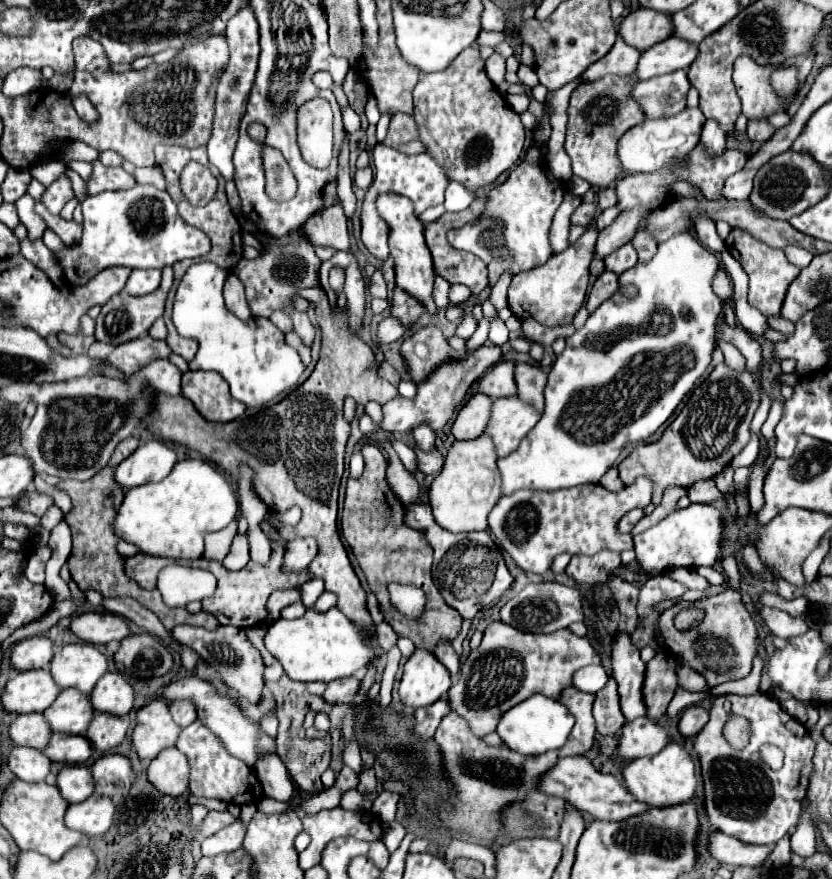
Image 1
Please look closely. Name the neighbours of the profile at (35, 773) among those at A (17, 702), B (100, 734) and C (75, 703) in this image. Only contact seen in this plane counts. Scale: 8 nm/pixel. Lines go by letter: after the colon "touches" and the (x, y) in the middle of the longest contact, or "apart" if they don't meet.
A: apart
B: apart
C: apart

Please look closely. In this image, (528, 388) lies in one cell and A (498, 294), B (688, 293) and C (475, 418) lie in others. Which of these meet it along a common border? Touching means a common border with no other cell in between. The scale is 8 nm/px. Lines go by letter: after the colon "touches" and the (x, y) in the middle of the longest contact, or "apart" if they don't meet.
A: apart
B: touches (543, 391)
C: apart

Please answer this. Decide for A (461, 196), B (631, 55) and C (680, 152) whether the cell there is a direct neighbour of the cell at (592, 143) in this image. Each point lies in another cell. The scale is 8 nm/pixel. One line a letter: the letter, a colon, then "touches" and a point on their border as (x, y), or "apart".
A: apart
B: touches (607, 75)
C: touches (616, 145)

